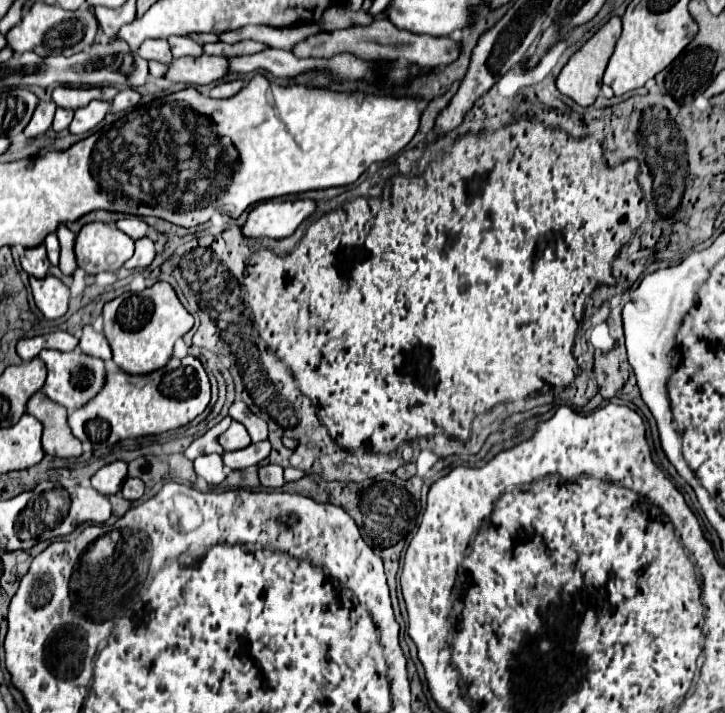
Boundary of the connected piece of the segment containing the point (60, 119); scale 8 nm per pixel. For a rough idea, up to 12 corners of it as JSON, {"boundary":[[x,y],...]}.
{"boundary":[[57,108],[53,118],[55,132],[69,128],[71,110]]}

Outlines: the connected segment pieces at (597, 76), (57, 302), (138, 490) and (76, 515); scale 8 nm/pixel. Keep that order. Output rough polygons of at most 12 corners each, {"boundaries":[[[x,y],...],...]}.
{"boundaries":[[[609,18],[563,66],[555,84],[591,106],[621,34]],[[55,276],[31,278],[37,308],[57,320],[67,312],[69,288]],[[127,478],[121,494],[127,500],[143,496],[143,482]],[[71,498],[65,534],[85,522],[103,524],[111,516],[105,498]]]}

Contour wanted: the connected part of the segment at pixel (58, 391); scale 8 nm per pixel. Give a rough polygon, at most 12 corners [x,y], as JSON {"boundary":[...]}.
{"boundary":[[41,350],[43,392],[69,412],[105,384],[101,358]]}

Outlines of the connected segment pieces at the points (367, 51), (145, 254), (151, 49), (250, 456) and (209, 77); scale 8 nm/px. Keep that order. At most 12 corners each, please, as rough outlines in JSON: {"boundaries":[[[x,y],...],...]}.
{"boundaries":[[[389,20],[315,34],[297,58],[341,52],[443,68],[455,38],[399,30]],[[149,238],[135,242],[135,254],[125,268],[147,268],[155,258]],[[147,40],[137,54],[145,60],[169,64],[167,40]],[[269,440],[223,452],[231,470],[263,462],[271,452]],[[183,56],[171,62],[167,78],[189,86],[225,78],[223,56]]]}

